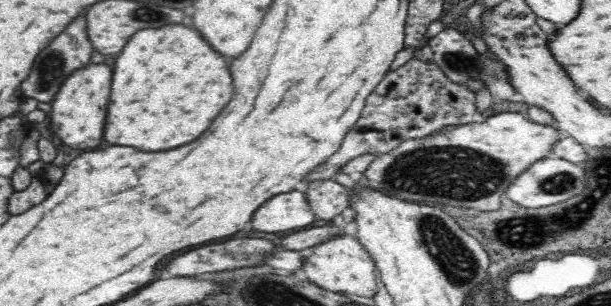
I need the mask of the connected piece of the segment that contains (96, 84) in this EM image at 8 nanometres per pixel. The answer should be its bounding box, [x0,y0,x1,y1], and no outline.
[51,63,111,150]

